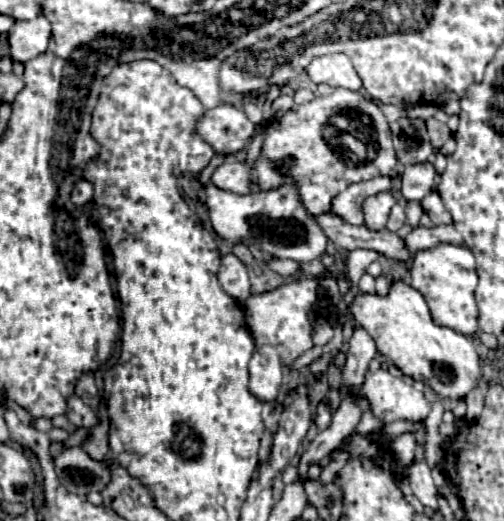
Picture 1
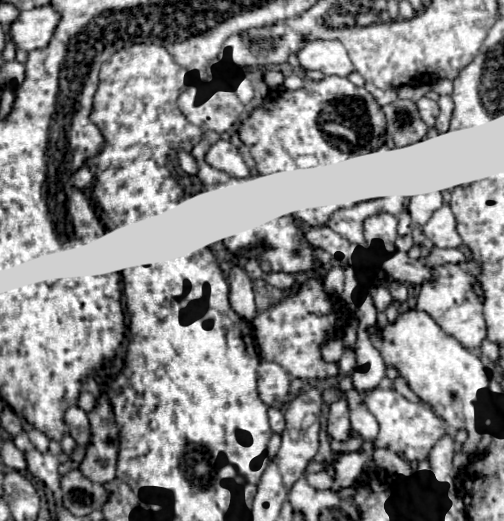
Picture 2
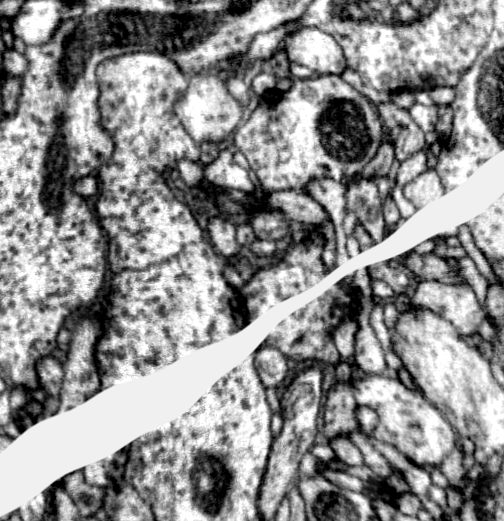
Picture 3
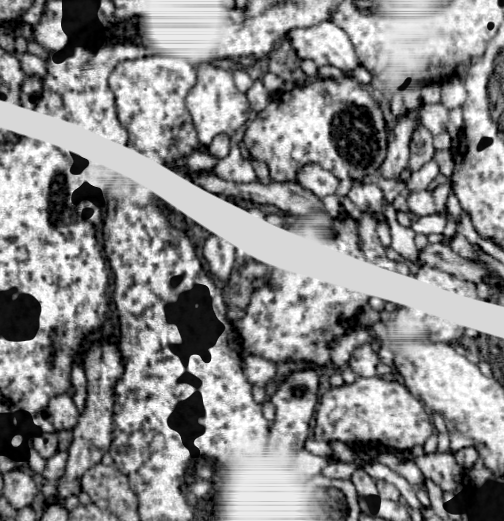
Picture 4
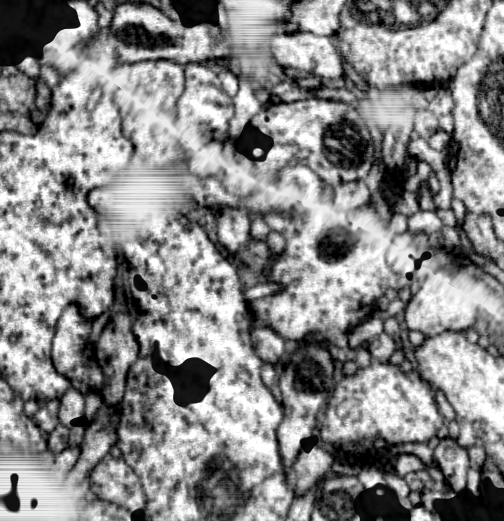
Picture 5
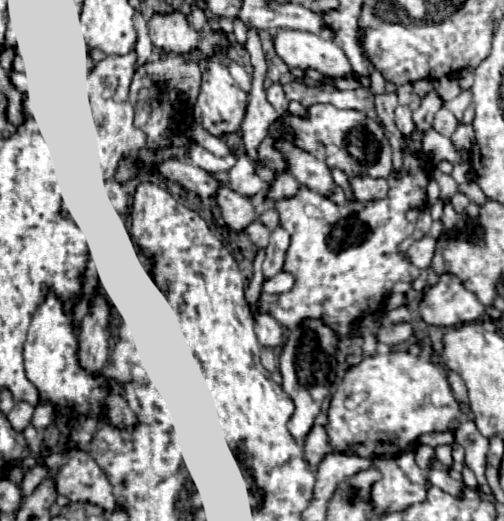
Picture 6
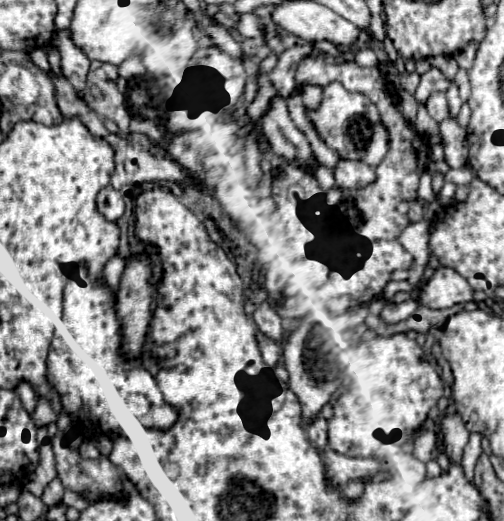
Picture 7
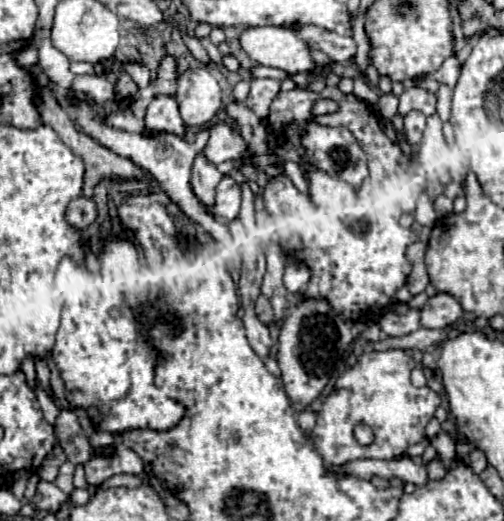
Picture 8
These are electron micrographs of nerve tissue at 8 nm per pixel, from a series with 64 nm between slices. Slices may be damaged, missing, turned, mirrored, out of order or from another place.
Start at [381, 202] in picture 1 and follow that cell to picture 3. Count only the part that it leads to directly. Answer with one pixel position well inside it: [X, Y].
[364, 198]

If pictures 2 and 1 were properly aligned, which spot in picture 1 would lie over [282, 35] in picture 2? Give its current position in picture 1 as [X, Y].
[286, 48]

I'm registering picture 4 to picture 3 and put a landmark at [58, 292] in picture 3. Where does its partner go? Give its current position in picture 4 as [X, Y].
[71, 331]

